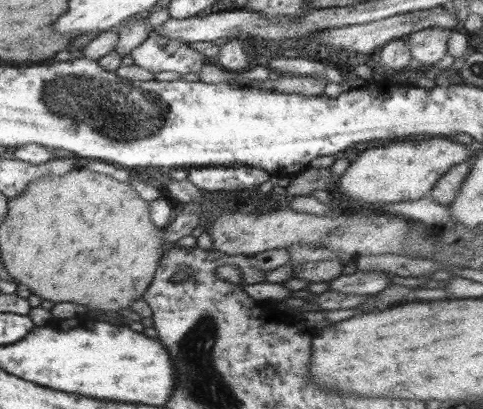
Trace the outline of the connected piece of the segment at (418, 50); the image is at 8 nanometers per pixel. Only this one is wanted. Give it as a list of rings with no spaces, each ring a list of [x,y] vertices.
[[[424,27],[422,31],[412,32],[407,37],[412,57],[423,65],[438,63],[448,52],[450,32],[454,32],[454,28]]]

